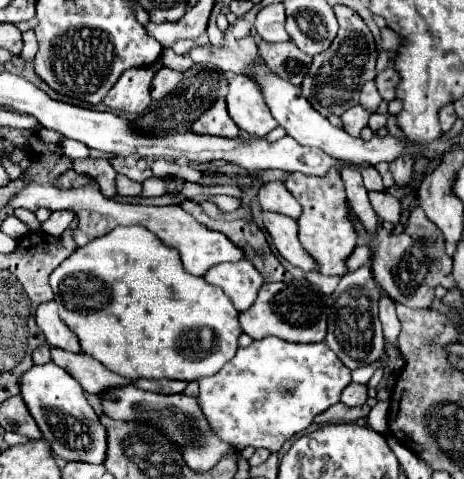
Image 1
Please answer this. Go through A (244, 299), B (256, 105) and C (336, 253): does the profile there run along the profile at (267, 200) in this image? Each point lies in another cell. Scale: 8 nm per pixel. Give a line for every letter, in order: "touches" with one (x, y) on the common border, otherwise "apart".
A: apart
B: apart
C: touches (295, 199)

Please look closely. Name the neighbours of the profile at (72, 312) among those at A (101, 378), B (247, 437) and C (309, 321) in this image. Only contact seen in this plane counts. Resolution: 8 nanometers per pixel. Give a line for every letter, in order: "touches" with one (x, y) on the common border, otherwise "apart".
A: touches (106, 367)
B: touches (221, 367)
C: touches (239, 323)

